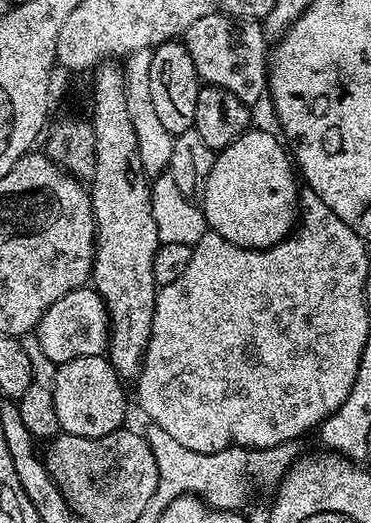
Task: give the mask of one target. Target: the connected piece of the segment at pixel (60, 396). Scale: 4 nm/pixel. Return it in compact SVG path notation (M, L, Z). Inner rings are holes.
M104 355L75 358L60 365L55 378L55 414L67 436L99 438L118 431L125 420L125 384L113 363Z

